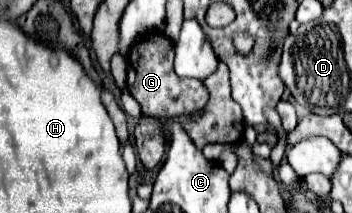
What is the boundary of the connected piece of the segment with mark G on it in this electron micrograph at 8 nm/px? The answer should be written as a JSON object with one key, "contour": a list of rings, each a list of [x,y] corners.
{"contour":[[[163,33],[147,35],[147,39],[139,41],[131,47],[126,57],[127,88],[131,95],[139,101],[143,115],[157,117],[157,119],[175,119],[185,113],[201,111],[209,99],[203,81],[197,79],[181,79],[174,71],[174,43]]]}

